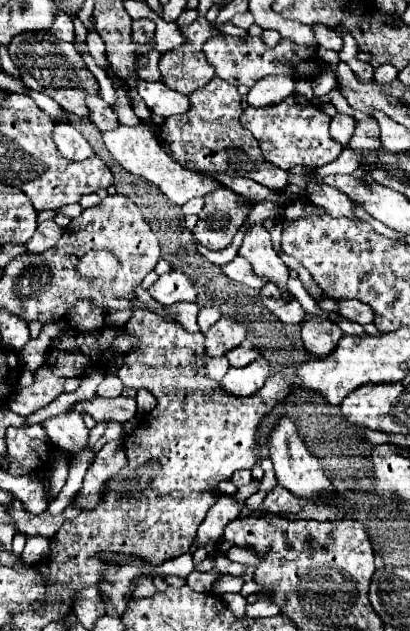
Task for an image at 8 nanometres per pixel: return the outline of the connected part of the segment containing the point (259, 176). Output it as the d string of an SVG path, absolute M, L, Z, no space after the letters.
M218 76L212 78L206 86L194 90L188 94L188 100L190 100L190 110L186 114L178 114L178 116L170 116L170 118L164 118L164 124L158 126L156 130L156 136L158 136L158 142L160 146L166 150L168 156L176 158L176 154L170 150L168 144L178 144L178 158L176 162L194 172L194 174L200 174L200 176L208 176L208 178L216 178L218 174L230 174L230 176L246 176L246 178L252 178L256 180L258 184L264 184L266 188L270 190L284 190L286 184L288 184L288 176L284 170L278 170L276 166L270 166L270 162L266 162L262 158L262 152L260 152L260 146L256 142L256 138L240 124L240 114L242 114L242 98L238 94L238 90L234 86L230 86L228 82L222 82Z

